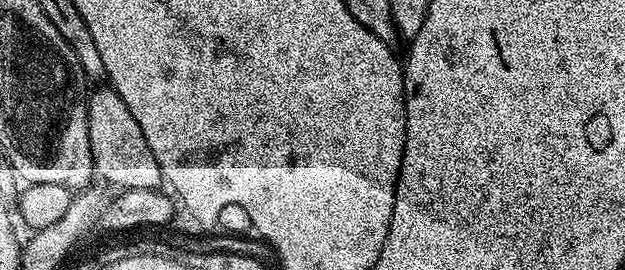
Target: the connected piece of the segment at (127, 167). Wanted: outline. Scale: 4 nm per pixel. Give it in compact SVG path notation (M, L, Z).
M108 85L93 95L91 92L87 101L90 153L96 175L113 183L116 189L157 190L164 183L164 174L154 153L150 153L150 145L146 145L146 137L142 137L142 129L138 129L138 121L134 121L134 113L126 109L126 101L122 101L122 97Z

